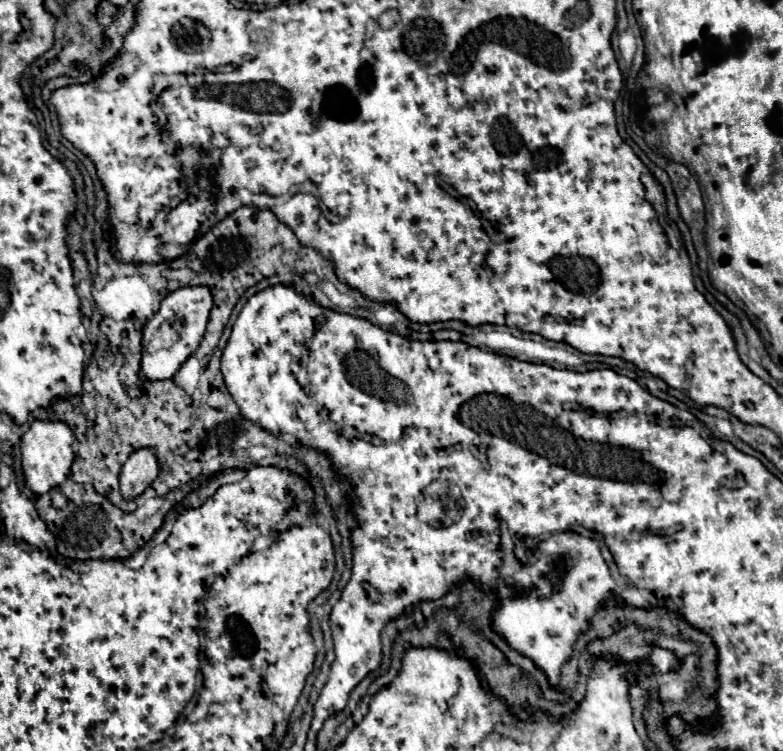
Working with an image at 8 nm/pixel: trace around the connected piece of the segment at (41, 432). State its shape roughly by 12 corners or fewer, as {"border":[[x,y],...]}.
{"border":[[34,420],[22,434],[26,486],[46,494],[70,476],[74,432]]}

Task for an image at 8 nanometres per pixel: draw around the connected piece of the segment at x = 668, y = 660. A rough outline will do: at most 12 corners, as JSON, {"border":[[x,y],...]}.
{"border":[[654,648],[650,660],[654,672],[672,670],[678,658],[672,652]]}

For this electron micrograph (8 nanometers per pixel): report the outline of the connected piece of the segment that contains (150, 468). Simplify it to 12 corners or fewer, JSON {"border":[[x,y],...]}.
{"border":[[154,448],[132,452],[120,472],[124,498],[140,496],[158,476]]}

